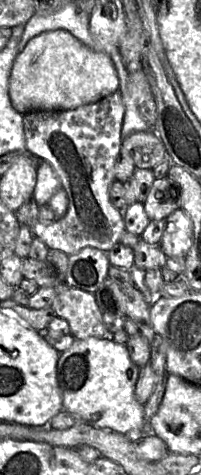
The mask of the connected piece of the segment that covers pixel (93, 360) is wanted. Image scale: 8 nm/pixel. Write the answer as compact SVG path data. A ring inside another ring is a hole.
M112 338L75 340L72 346L60 353L57 378L62 392L63 410L79 416L83 422L99 429L112 429L124 435L154 434L144 417L144 405L135 398L135 387L140 367L130 358L126 344L116 343Z

